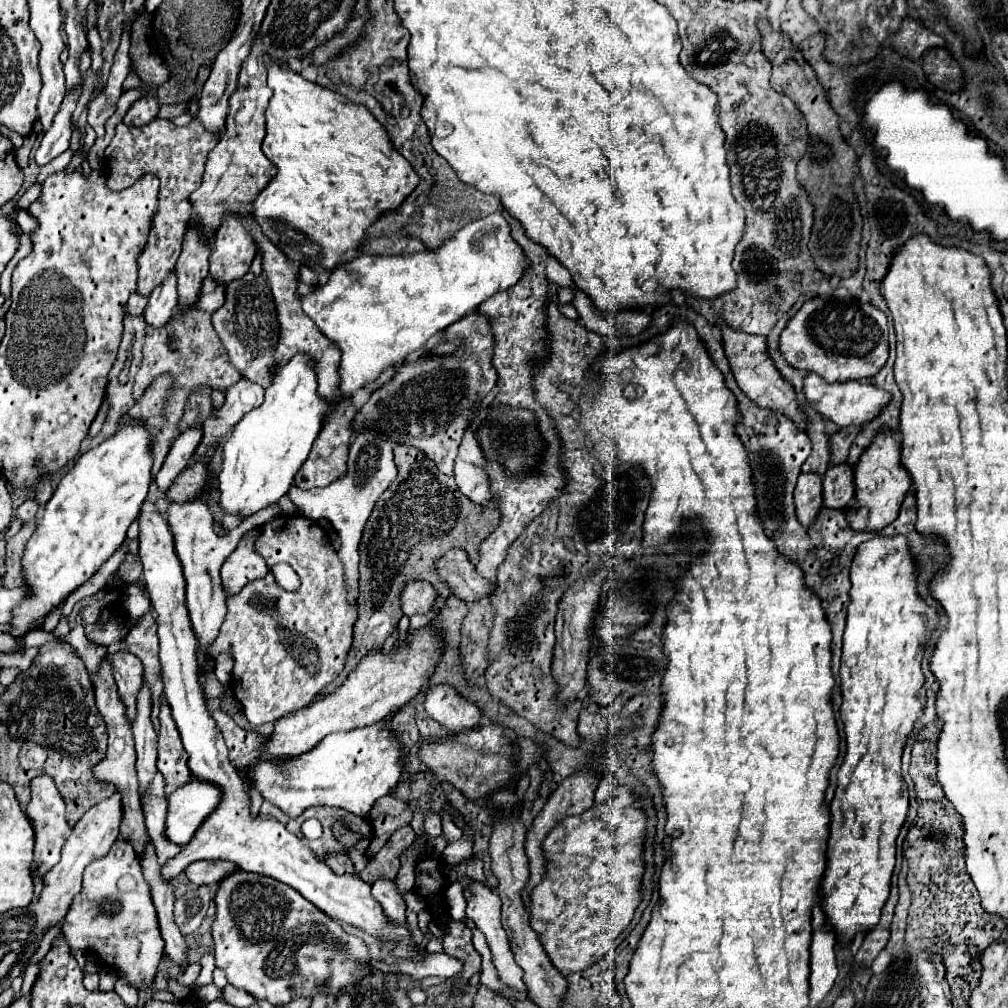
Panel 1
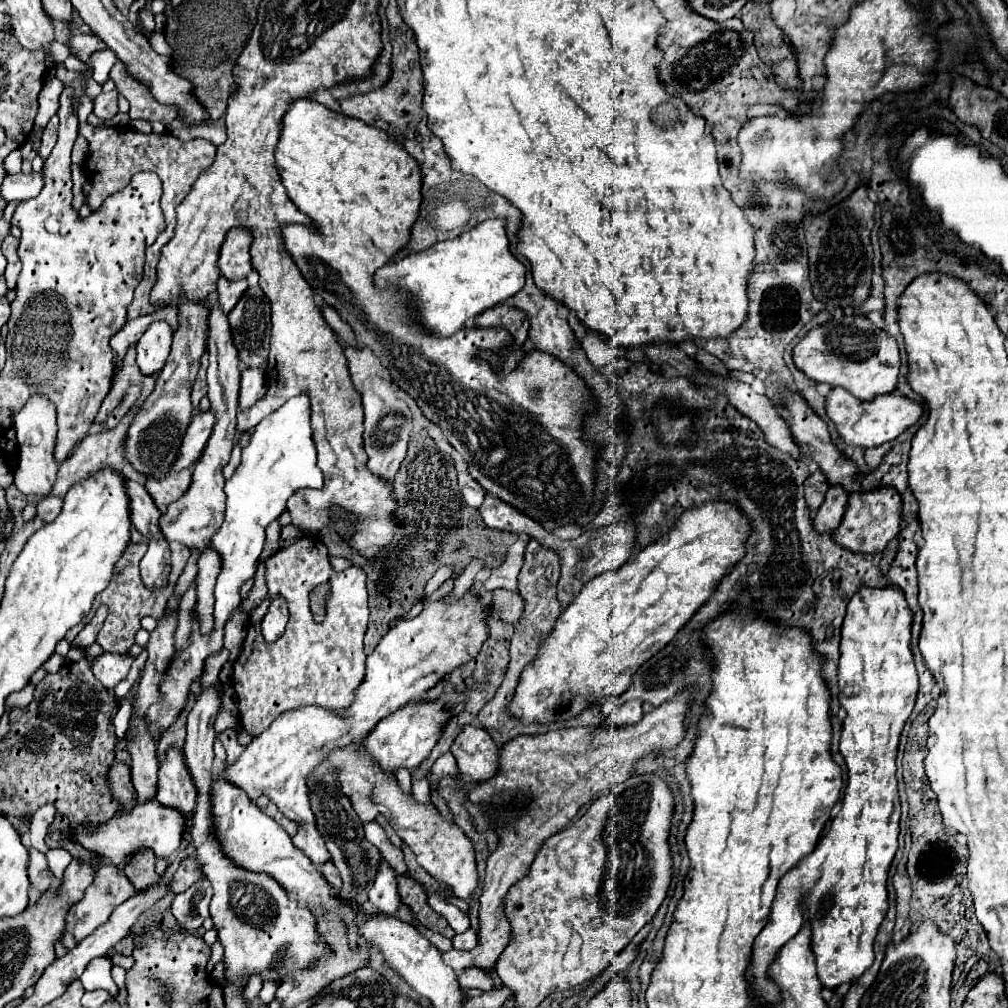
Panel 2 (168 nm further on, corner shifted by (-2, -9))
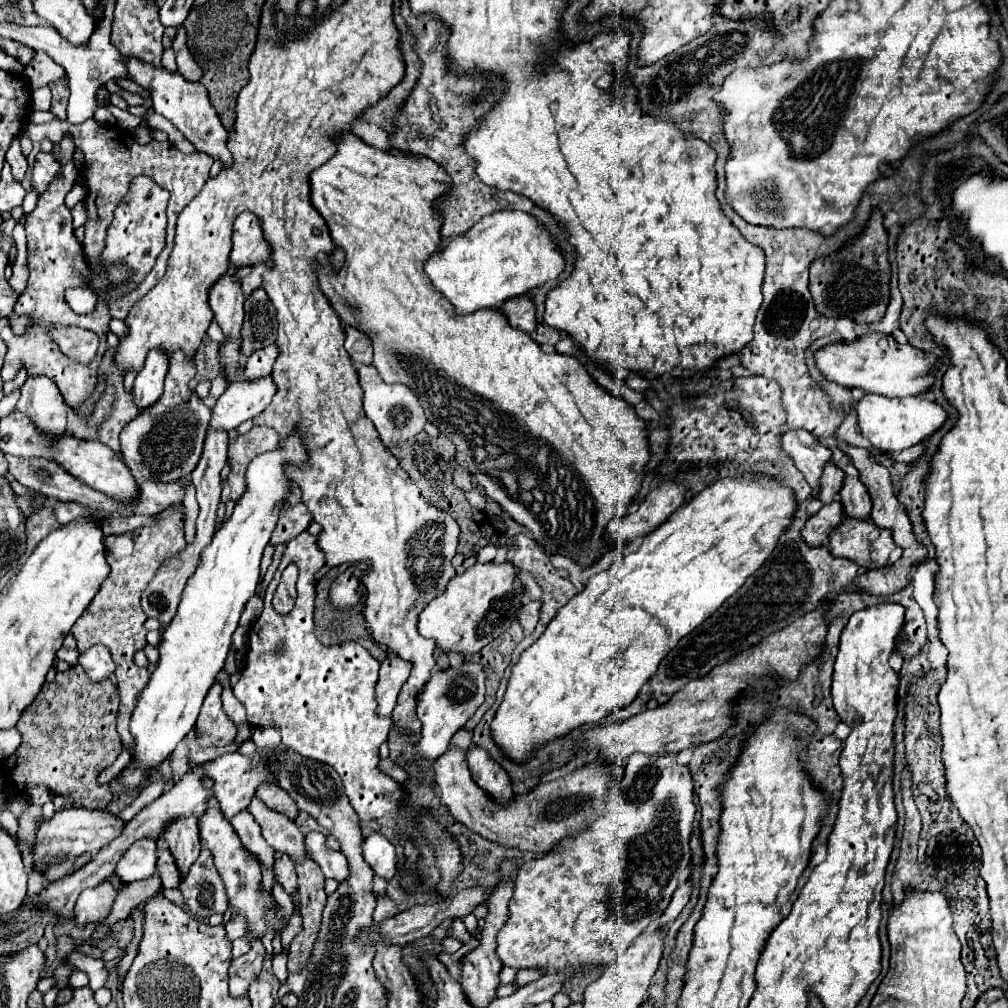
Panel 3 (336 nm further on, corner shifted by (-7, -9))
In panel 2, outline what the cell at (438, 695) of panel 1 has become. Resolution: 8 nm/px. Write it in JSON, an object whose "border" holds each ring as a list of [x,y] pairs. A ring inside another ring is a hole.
{"border":[[[467,725],[455,737],[451,753],[457,759],[461,775],[469,783],[491,779],[497,773],[497,745],[489,731],[479,725]]]}

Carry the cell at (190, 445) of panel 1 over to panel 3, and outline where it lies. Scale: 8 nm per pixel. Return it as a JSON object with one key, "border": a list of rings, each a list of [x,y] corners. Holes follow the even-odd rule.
{"border":[[[268,375],[256,381],[232,381],[226,393],[218,399],[212,409],[210,427],[214,429],[236,429],[240,423],[254,419],[262,413],[276,393],[276,383]]]}

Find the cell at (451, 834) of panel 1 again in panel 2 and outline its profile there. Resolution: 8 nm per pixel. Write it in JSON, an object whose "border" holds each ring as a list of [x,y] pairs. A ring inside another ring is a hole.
{"border":[[[419,779],[413,783],[413,797],[415,801],[423,803],[423,805],[431,805],[431,799],[429,799],[429,781],[427,779]]]}

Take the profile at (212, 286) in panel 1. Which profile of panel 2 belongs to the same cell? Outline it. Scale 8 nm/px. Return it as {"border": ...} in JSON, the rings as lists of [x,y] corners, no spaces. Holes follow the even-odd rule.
{"border":[[[221,277],[221,279],[217,281],[219,305],[223,307],[223,313],[229,313],[229,311],[237,305],[237,301],[239,301],[239,297],[243,295],[245,289],[247,289],[247,281],[245,281],[245,279],[243,279],[243,281],[229,281],[229,279]]]}

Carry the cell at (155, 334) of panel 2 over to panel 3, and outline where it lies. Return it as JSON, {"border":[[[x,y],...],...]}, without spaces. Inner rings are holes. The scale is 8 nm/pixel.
{"border":[[[158,349],[150,351],[146,357],[144,369],[136,375],[136,381],[134,381],[134,403],[138,411],[152,407],[152,403],[160,399],[166,371],[168,371],[168,357]]]}

